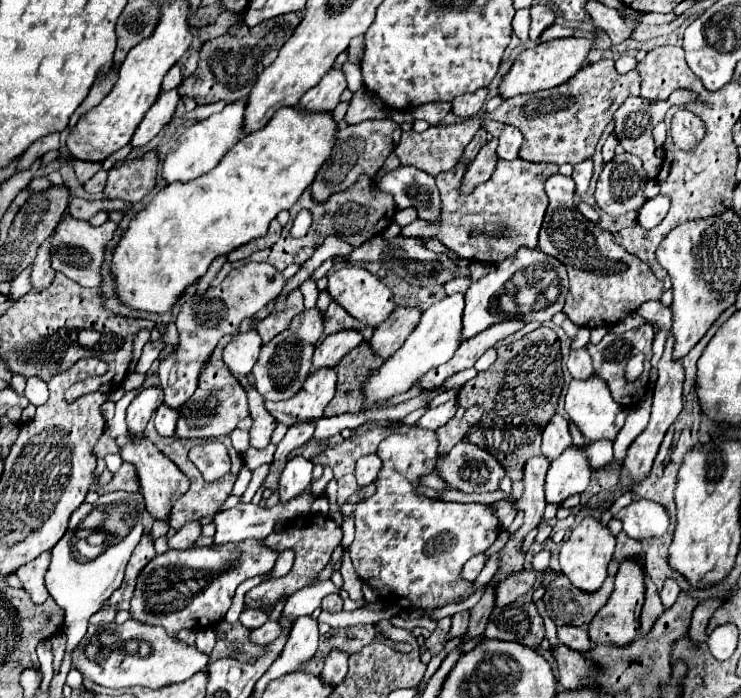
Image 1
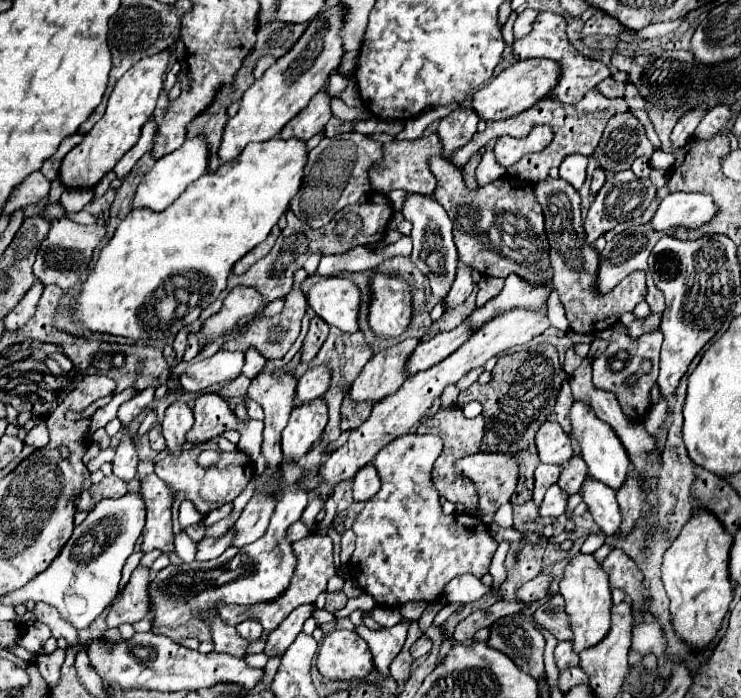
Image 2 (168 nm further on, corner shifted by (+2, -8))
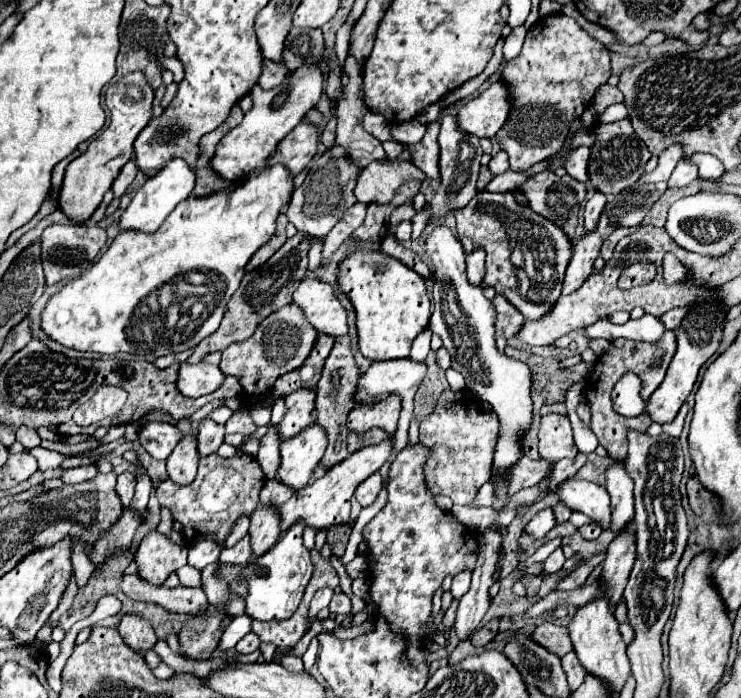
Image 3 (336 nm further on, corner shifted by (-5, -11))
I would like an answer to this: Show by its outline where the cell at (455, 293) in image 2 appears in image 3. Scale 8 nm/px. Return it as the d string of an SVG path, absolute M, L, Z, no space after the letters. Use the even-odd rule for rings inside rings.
M477 249L467 255L467 277L473 287L479 287L485 277L485 251Z

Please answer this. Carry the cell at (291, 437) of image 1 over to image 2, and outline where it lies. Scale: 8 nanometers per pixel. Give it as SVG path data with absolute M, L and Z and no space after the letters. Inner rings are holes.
M254 494L254 498L248 502L248 506L240 514L238 522L234 524L232 546L240 548L240 546L246 546L246 544L258 540L266 532L274 508L276 508L276 498L268 498L264 494Z

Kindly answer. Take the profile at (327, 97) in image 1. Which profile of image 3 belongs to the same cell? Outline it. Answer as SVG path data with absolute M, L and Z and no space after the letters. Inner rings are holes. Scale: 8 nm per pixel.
M305 119L277 145L277 151L269 159L269 163L283 163L285 167L289 167L291 175L297 175L309 165L309 161L317 153L317 143L317 125Z

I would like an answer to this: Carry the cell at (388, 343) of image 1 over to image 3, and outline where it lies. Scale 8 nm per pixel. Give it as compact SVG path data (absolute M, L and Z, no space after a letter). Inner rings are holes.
M389 395L385 401L377 403L357 403L347 419L347 427L351 431L367 431L371 427L381 427L387 433L395 433L397 419L401 411L401 397Z

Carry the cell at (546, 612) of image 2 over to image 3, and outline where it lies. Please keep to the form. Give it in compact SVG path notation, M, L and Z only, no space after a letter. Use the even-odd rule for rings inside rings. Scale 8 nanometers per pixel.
M543 621L541 625L537 625L533 631L533 639L537 639L537 643L541 643L543 647L547 647L549 651L553 651L559 657L563 657L567 651L573 649L567 627L555 625L551 621Z

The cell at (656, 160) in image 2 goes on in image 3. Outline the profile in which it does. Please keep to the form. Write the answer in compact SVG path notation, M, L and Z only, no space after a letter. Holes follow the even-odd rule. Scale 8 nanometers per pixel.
M693 153L693 155L685 157L685 161L695 163L699 167L699 177L705 177L705 179L715 179L717 181L725 173L723 163L709 153Z

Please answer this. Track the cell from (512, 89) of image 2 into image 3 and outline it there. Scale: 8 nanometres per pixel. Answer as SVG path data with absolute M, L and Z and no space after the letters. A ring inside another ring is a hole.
M499 79L487 91L479 93L475 99L469 99L461 107L457 119L465 133L473 133L477 137L495 137L509 119L511 111L513 101L509 95L509 85Z

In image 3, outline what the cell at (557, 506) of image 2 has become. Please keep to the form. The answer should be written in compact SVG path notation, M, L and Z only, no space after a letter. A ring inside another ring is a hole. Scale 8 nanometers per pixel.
M545 507L545 509L537 511L535 517L525 525L525 531L539 539L539 537L547 535L553 525L555 525L555 513L553 513L551 507Z

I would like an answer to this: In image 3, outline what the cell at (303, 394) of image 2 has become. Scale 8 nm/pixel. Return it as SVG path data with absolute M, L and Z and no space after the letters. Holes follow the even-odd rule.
M297 389L287 395L287 415L279 423L279 435L289 439L315 421L315 389Z

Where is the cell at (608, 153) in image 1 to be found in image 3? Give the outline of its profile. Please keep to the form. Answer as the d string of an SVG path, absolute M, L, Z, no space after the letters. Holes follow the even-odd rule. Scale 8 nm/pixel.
M593 193L593 197L587 201L587 205L585 205L585 229L587 231L591 231L595 227L605 203L607 203L607 197L599 195L599 193Z

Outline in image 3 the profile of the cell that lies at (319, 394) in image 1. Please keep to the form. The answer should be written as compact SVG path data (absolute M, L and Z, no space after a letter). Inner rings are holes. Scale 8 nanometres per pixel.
M317 423L305 427L295 437L285 439L281 443L281 465L277 469L277 479L291 485L293 489L305 487L325 449L327 433Z

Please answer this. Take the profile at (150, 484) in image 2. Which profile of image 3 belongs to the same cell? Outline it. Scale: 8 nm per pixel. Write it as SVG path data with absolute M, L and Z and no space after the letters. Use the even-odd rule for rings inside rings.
M153 529L141 541L135 563L139 565L141 577L153 585L161 585L171 571L187 565L187 547L173 543L167 535Z

